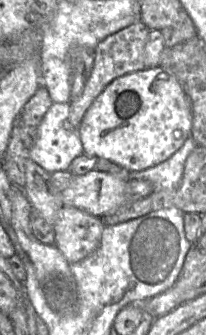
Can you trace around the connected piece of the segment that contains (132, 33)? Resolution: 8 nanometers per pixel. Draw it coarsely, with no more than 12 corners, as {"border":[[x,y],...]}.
{"border":[[141,22],[106,37],[80,96],[70,103],[79,128],[115,79],[147,69],[150,30]]}

